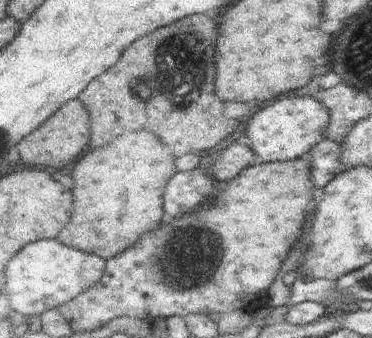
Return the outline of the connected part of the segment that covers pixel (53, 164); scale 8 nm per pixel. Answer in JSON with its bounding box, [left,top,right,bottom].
[17,100,90,168]

